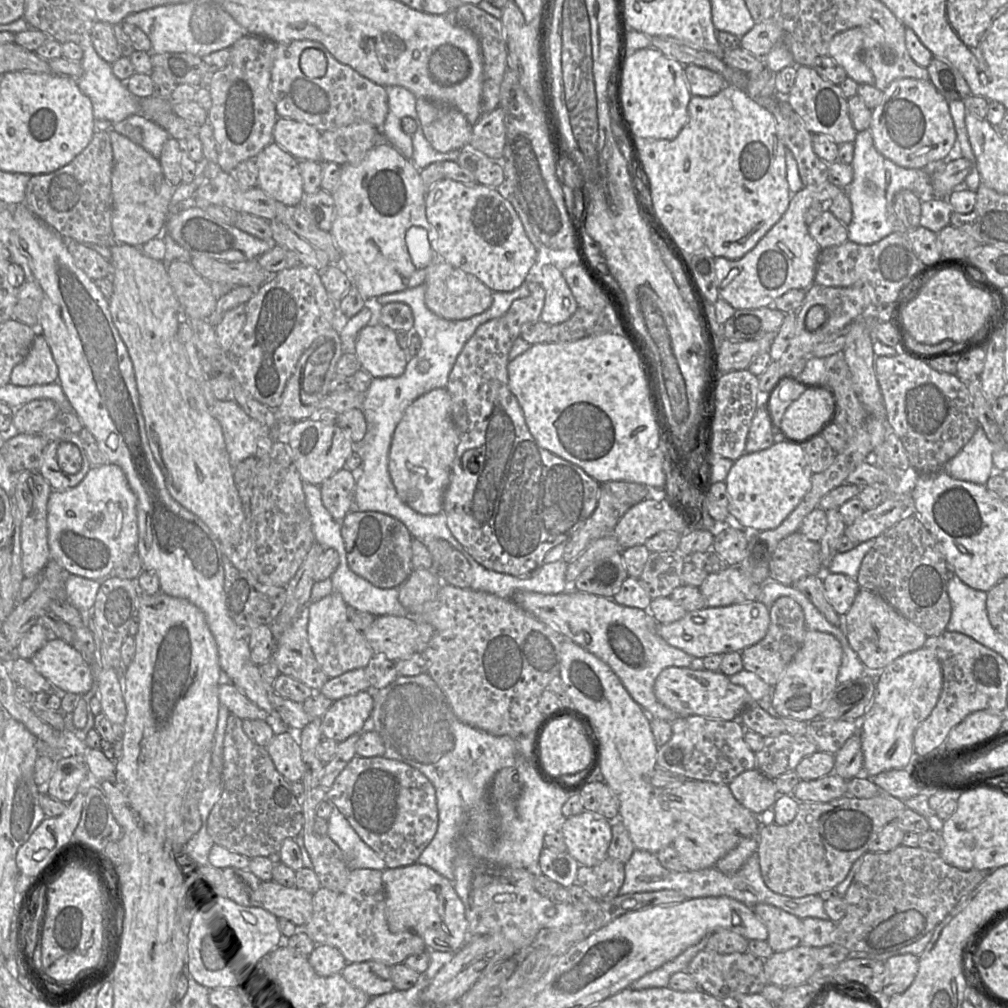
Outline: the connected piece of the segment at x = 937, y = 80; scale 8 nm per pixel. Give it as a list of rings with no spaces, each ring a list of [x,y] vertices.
[[[933,57],[927,70],[929,80],[947,101],[964,101],[971,95],[971,90],[963,75],[946,60]]]

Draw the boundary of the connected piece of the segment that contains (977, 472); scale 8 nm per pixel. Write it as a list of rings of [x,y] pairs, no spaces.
[[[978,426],[968,443],[943,466],[942,471],[958,480],[986,485],[995,472],[993,452],[994,445]]]

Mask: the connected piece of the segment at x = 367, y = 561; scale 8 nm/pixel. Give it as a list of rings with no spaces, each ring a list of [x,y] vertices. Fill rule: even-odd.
[[[350,511],[341,523],[341,535],[348,567],[358,576],[379,588],[399,587],[413,567],[411,563],[412,536],[398,519],[375,511]]]

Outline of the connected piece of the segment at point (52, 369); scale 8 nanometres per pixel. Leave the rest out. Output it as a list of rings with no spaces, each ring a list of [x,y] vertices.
[[[37,328],[28,355],[12,370],[10,383],[15,386],[33,386],[55,382],[58,382],[58,368],[47,341]]]

